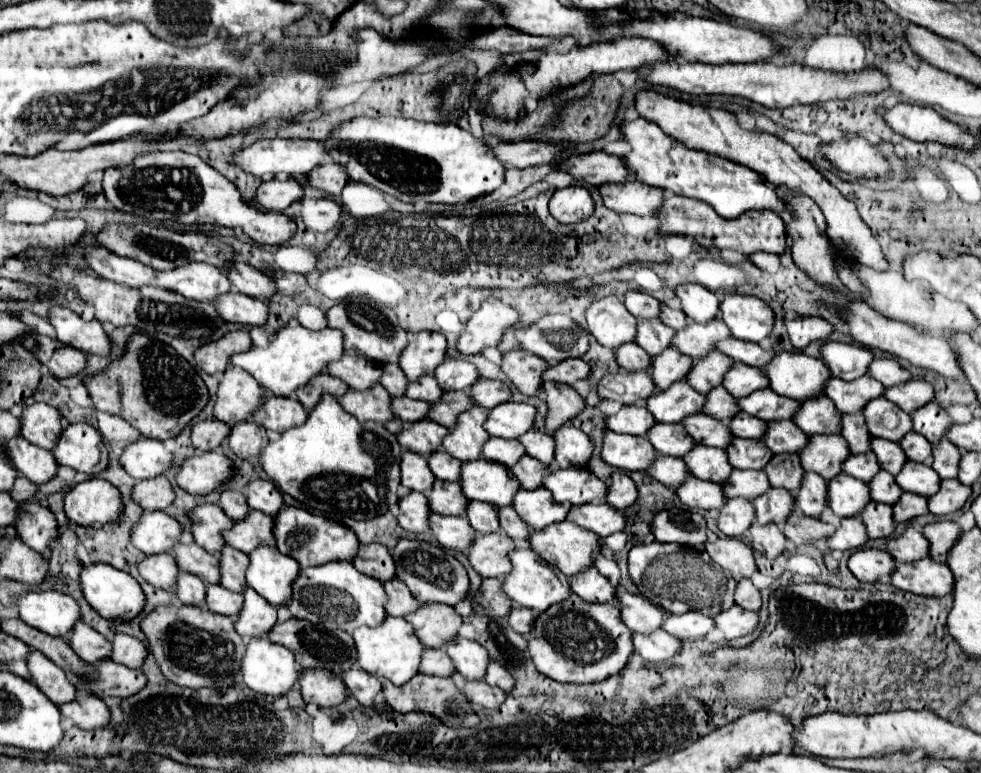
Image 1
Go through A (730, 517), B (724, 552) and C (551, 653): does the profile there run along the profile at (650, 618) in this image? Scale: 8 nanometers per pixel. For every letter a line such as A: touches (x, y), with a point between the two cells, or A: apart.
A: apart
B: apart
C: touches (621, 618)

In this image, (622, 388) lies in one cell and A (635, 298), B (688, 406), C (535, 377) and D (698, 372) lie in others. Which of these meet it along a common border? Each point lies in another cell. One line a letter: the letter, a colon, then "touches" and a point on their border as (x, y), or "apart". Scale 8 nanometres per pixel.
A: apart
B: touches (649, 396)
C: apart
D: apart

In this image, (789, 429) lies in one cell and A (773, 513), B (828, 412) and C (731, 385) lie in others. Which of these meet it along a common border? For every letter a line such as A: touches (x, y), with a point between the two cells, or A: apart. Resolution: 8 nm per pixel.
A: apart
B: touches (799, 428)
C: apart

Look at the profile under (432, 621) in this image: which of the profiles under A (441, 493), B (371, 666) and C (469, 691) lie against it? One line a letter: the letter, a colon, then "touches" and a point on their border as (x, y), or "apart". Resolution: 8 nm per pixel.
A: apart
B: touches (414, 632)
C: apart

